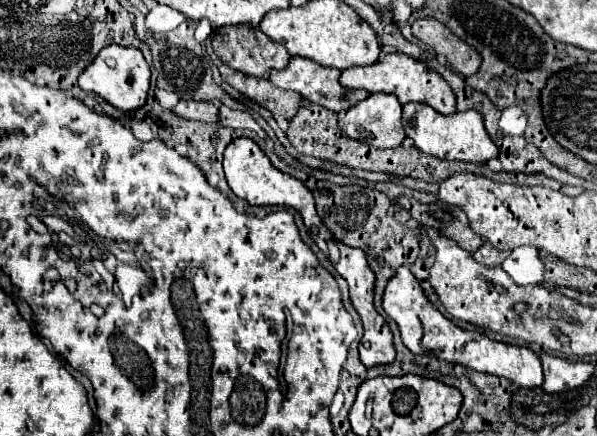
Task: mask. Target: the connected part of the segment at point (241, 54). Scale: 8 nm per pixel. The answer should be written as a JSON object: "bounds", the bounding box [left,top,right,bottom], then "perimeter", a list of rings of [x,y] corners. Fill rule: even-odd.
{"bounds":[212,24,290,76],"perimeter":[[[240,24],[240,26],[222,26],[212,32],[212,48],[216,56],[226,62],[230,68],[248,74],[248,76],[268,76],[270,70],[284,70],[288,66],[290,54],[284,46],[278,42],[272,42],[260,28],[254,28],[250,24]]]}

